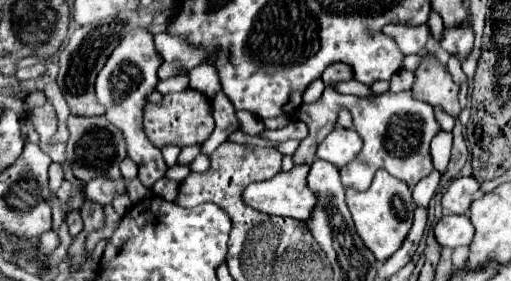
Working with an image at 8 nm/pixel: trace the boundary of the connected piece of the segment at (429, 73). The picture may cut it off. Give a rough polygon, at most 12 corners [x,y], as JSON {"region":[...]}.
{"region":[[422,54],[414,98],[460,114],[458,86],[430,54]]}

